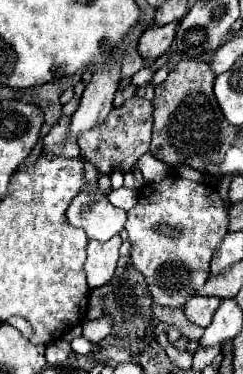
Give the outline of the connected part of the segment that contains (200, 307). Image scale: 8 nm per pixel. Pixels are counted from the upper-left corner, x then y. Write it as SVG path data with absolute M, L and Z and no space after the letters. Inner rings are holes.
M189 298L187 300L187 304L185 304L185 316L193 322L193 324L197 324L197 326L203 326L203 328L207 328L209 326L209 322L211 322L211 316L213 316L213 312L217 310L217 306L219 306L219 302L221 300L215 300L215 298Z

